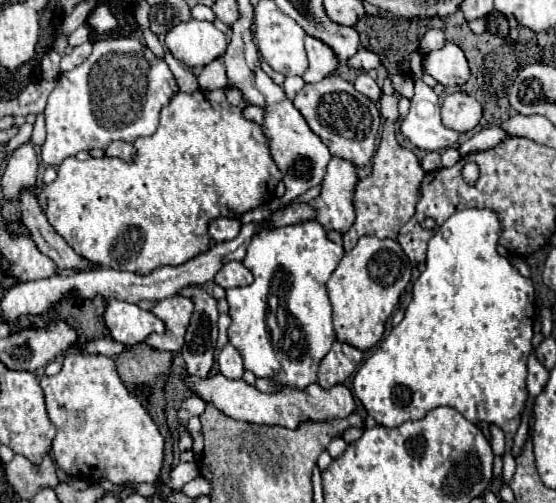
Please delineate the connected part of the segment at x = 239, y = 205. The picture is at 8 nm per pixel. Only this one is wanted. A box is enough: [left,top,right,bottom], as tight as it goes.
[39,87,281,275]

